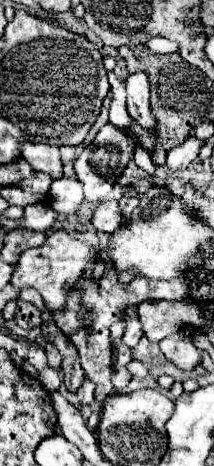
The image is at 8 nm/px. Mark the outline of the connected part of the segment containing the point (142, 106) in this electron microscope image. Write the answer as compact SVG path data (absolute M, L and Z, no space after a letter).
M134 73L126 79L128 93L128 113L146 131L156 131L156 117L150 109L150 83L144 73Z

